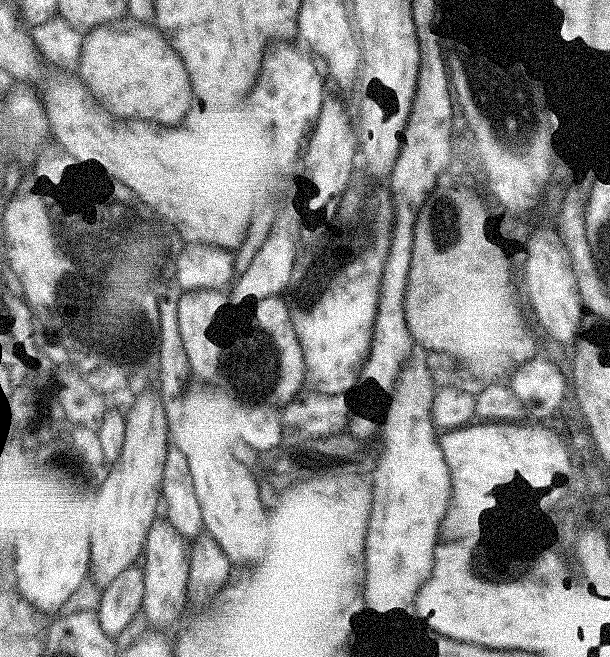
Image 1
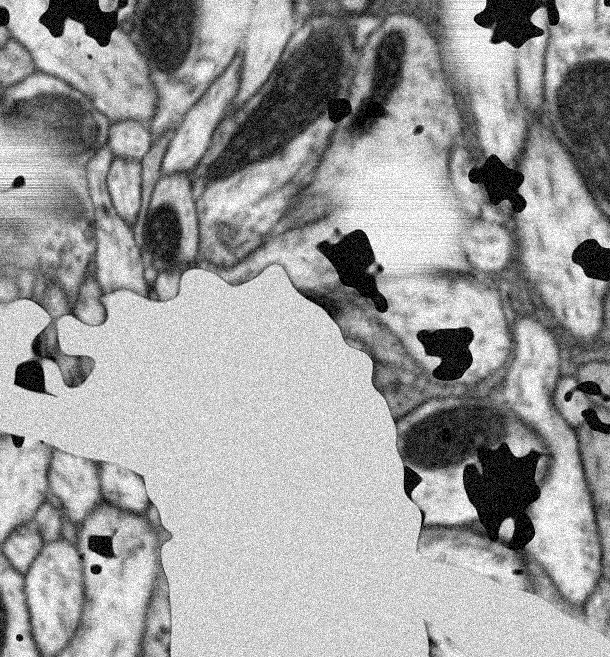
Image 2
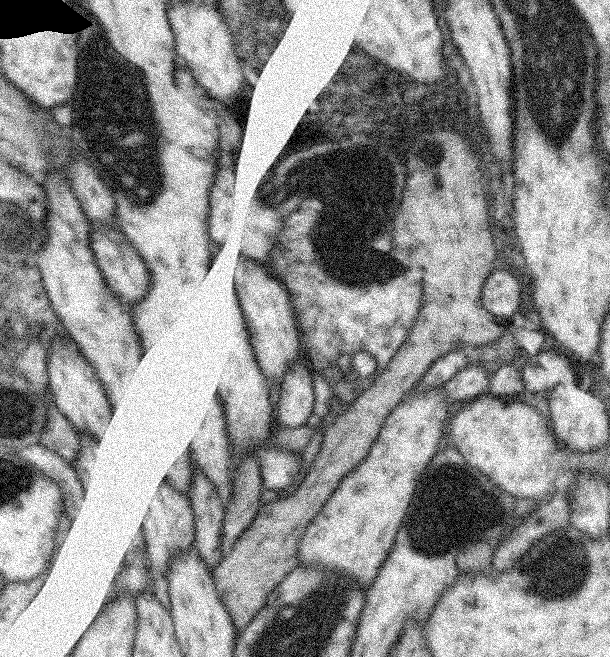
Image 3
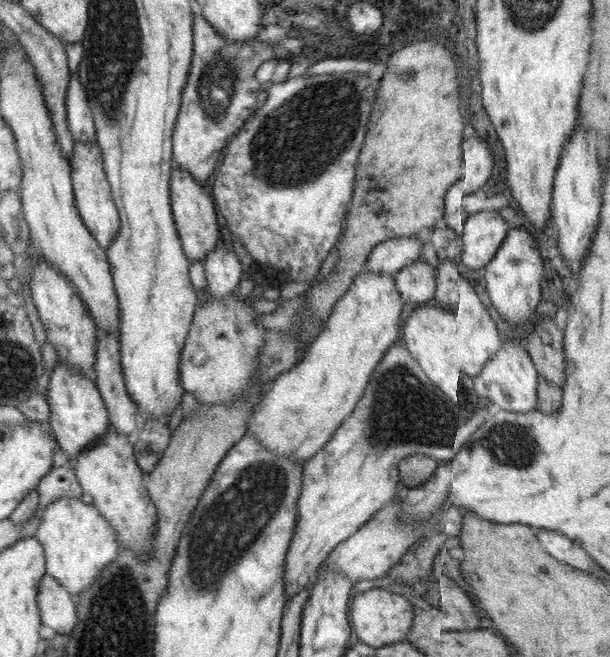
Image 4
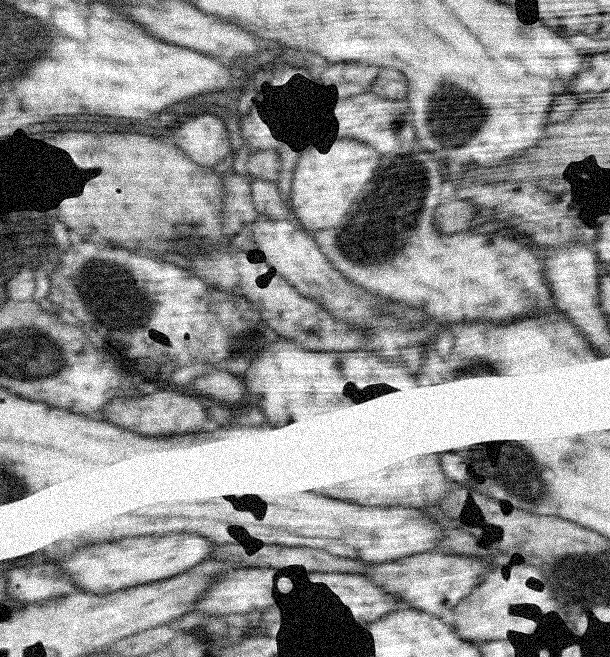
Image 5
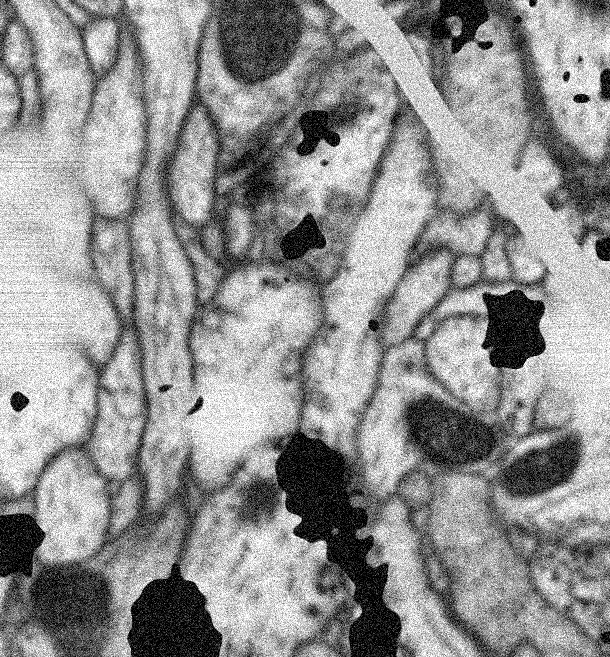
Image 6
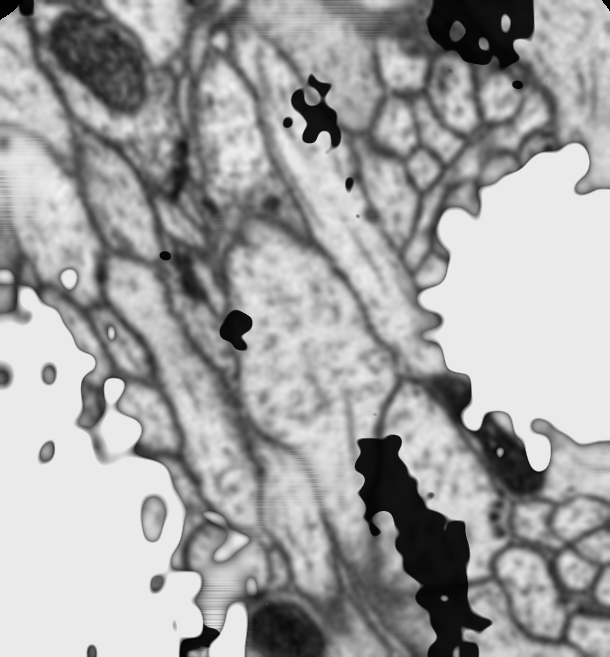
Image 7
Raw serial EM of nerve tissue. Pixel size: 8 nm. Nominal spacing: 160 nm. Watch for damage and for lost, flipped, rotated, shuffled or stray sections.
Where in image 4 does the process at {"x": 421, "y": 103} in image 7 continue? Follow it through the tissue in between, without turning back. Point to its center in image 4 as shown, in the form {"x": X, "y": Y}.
{"x": 449, "y": 284}

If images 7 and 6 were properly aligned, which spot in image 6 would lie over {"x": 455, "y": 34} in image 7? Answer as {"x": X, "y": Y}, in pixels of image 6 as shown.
{"x": 606, "y": 161}

